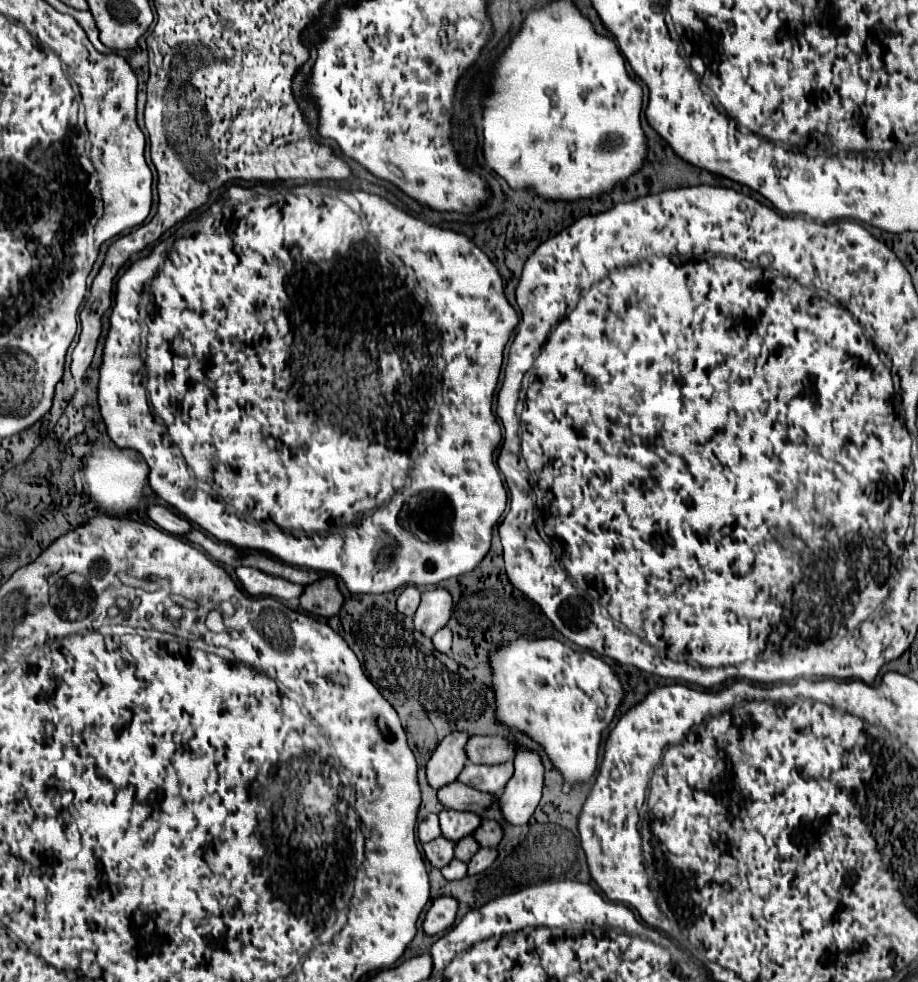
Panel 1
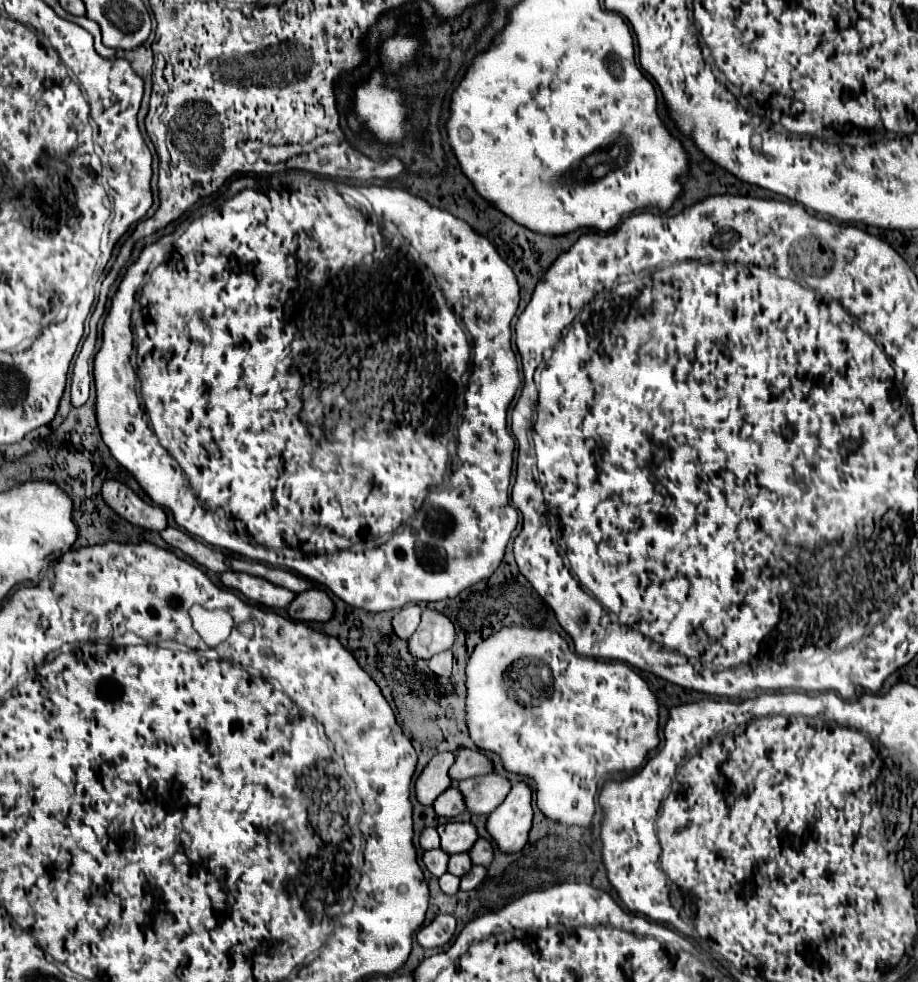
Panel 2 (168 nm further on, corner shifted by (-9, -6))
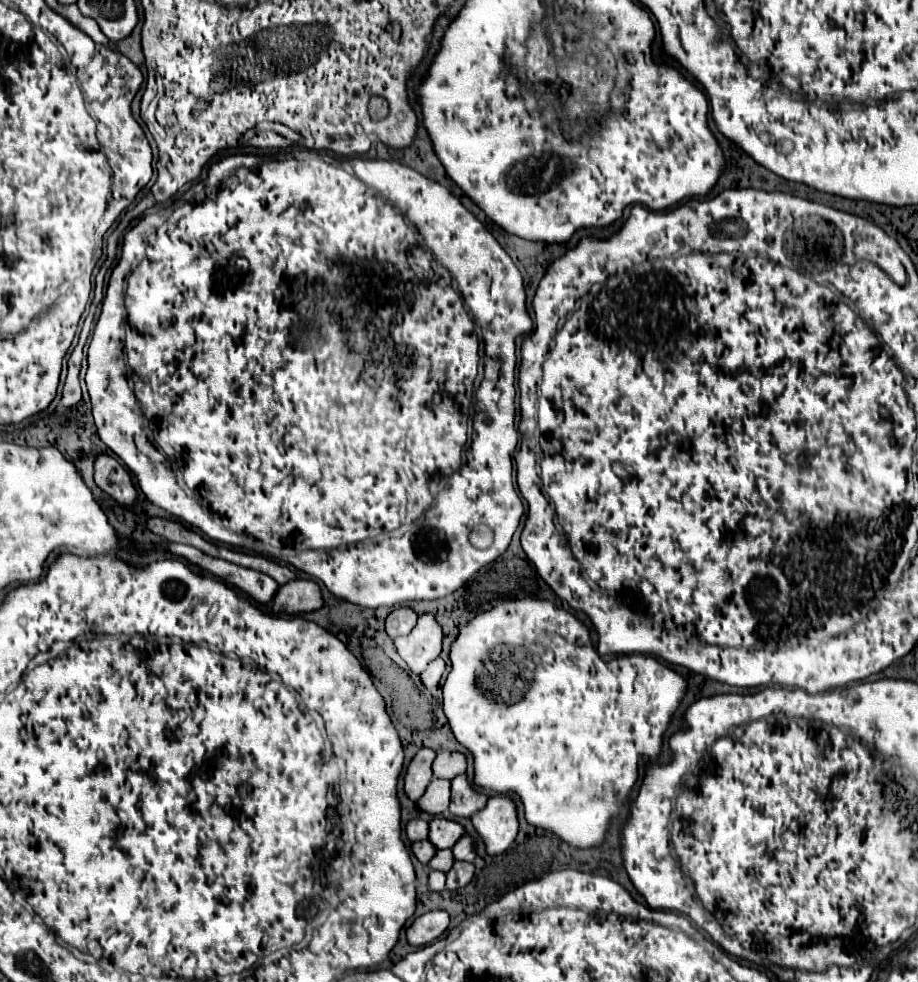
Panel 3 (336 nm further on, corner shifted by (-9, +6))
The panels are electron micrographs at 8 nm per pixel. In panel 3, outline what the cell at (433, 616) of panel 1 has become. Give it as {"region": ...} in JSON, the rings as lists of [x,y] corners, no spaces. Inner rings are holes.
{"region":[[[432,614],[418,618],[418,624],[408,636],[394,638],[398,656],[408,664],[412,674],[422,674],[426,666],[442,652],[442,628]]]}

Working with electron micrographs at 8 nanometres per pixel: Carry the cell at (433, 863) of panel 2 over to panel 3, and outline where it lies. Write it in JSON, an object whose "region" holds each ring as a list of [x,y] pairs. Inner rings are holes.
{"region":[[[428,840],[414,842],[414,844],[410,846],[410,850],[412,850],[412,854],[418,858],[418,862],[422,862],[422,864],[428,864],[430,858],[436,854],[436,848],[434,848]]]}

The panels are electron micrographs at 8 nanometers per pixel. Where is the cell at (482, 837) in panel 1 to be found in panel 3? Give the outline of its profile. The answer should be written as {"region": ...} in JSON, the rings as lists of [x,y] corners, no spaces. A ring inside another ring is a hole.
{"region":[[[462,836],[456,846],[452,846],[452,856],[454,860],[464,860],[464,862],[472,862],[474,860],[474,846],[472,846],[472,838],[470,836]]]}

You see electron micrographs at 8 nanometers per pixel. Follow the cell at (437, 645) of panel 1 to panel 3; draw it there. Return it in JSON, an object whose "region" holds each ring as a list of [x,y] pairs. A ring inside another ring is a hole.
{"region":[[[436,658],[422,674],[420,674],[420,680],[422,680],[422,684],[430,690],[430,688],[434,688],[434,686],[438,686],[438,682],[440,682],[440,676],[442,676],[442,672],[444,672],[444,668],[446,668],[446,664],[444,664],[444,660],[442,658]]]}

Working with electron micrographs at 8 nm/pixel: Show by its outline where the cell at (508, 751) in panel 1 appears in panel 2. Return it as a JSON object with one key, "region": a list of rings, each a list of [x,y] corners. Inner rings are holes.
{"region":[[[460,748],[458,760],[450,768],[450,778],[464,780],[464,778],[472,778],[472,776],[484,776],[488,772],[494,772],[494,766],[480,750]]]}

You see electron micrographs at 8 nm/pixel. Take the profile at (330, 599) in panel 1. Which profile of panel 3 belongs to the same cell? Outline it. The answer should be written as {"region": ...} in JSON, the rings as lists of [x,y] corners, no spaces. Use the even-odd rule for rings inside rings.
{"region":[[[292,580],[276,590],[272,600],[272,612],[278,616],[292,616],[318,610],[322,606],[322,594],[312,580]]]}

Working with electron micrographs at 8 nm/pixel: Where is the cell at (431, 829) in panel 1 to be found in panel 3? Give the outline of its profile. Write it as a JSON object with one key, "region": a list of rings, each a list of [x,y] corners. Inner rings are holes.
{"region":[[[414,818],[406,824],[406,836],[410,842],[426,840],[428,838],[428,822],[422,818]]]}

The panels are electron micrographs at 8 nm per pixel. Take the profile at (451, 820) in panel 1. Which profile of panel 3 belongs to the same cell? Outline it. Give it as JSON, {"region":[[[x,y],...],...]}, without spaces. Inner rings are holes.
{"region":[[[432,818],[430,820],[428,840],[432,842],[432,846],[436,846],[436,850],[444,850],[444,848],[454,846],[462,834],[464,834],[464,828],[452,820],[446,820],[446,818]]]}

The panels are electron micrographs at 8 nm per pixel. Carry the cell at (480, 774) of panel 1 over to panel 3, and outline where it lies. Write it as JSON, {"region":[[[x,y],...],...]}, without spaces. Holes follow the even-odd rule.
{"region":[[[464,774],[452,780],[452,800],[450,800],[450,814],[458,818],[470,818],[478,810],[486,806],[486,796],[472,790],[472,784],[466,780]]]}

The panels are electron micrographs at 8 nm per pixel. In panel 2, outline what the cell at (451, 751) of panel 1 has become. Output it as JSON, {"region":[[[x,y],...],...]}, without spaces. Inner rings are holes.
{"region":[[[438,752],[428,762],[424,772],[416,780],[416,796],[422,804],[434,804],[434,800],[454,784],[454,780],[450,780],[448,776],[448,770],[454,760],[456,756],[452,752]]]}

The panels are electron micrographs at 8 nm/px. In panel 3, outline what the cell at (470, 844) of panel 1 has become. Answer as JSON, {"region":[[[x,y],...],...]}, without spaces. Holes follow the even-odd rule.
{"region":[[[438,850],[434,854],[434,858],[428,862],[428,866],[432,870],[440,870],[440,872],[448,872],[452,864],[454,864],[454,858],[452,858],[452,852],[450,850]]]}

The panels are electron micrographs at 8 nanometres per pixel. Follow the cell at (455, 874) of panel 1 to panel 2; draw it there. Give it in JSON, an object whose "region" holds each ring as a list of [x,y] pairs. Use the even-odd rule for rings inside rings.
{"region":[[[446,872],[444,876],[440,876],[440,888],[444,894],[456,894],[460,888],[460,878]]]}

